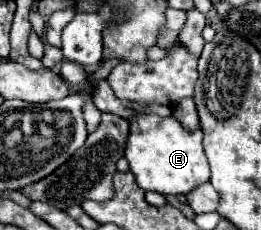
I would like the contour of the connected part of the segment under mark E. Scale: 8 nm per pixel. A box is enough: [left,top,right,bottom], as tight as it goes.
[124,114,210,196]

